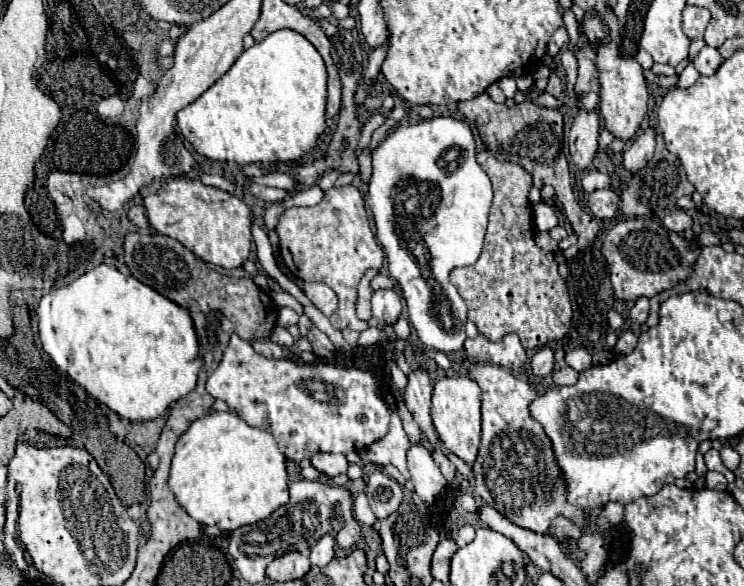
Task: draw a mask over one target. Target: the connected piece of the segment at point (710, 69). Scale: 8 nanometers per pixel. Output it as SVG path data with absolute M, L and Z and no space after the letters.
M705 46L705 48L695 56L693 66L697 68L697 72L699 72L701 76L711 76L711 74L719 68L721 62L723 62L723 58L721 58L719 50Z

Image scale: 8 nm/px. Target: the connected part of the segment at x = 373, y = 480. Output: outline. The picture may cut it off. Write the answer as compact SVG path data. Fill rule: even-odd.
M375 470L369 480L367 480L367 500L369 500L369 506L373 510L373 514L383 520L387 518L389 514L393 514L401 500L403 500L403 492L401 492L401 486L395 478L383 474L381 470Z

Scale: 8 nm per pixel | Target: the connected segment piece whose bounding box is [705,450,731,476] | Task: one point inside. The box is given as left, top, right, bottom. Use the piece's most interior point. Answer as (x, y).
(712, 459)

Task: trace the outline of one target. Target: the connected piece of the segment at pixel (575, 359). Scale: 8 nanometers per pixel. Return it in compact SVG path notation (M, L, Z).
M575 348L575 350L567 352L565 354L565 362L578 373L593 366L593 358L585 348Z

